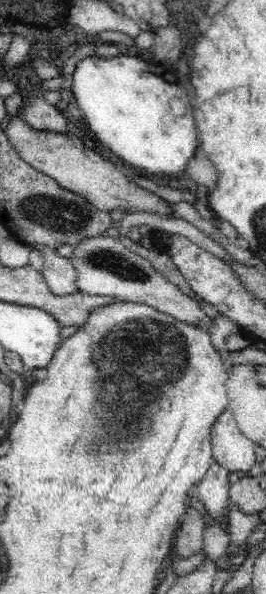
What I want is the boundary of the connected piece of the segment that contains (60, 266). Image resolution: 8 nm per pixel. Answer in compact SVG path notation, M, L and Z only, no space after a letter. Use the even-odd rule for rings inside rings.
M43 247L41 253L44 257L42 276L49 290L58 296L77 292L77 270L71 260L48 247Z

